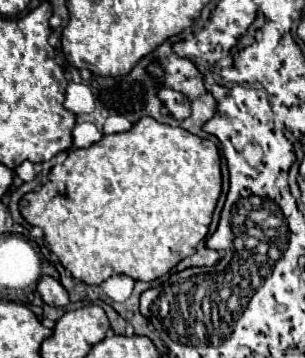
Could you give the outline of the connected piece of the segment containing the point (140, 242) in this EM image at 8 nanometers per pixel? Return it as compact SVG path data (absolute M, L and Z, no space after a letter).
M141 117L133 129L125 131L125 133L115 133L115 135L103 135L101 141L93 143L91 147L85 149L71 149L67 159L61 165L55 165L49 175L47 175L47 183L33 193L27 193L21 201L19 201L19 209L21 215L25 217L27 223L37 225L45 231L45 239L49 241L51 251L59 257L61 265L79 281L87 283L87 285L101 285L105 279L109 279L111 275L129 275L137 281L155 281L161 275L169 273L181 259L189 257L195 247L205 239L209 225L211 225L211 217L215 211L215 205L221 197L221 169L219 169L219 149L215 143L211 143L209 139L197 137L181 127L171 127L171 125L163 125L159 121L155 121L153 117Z

